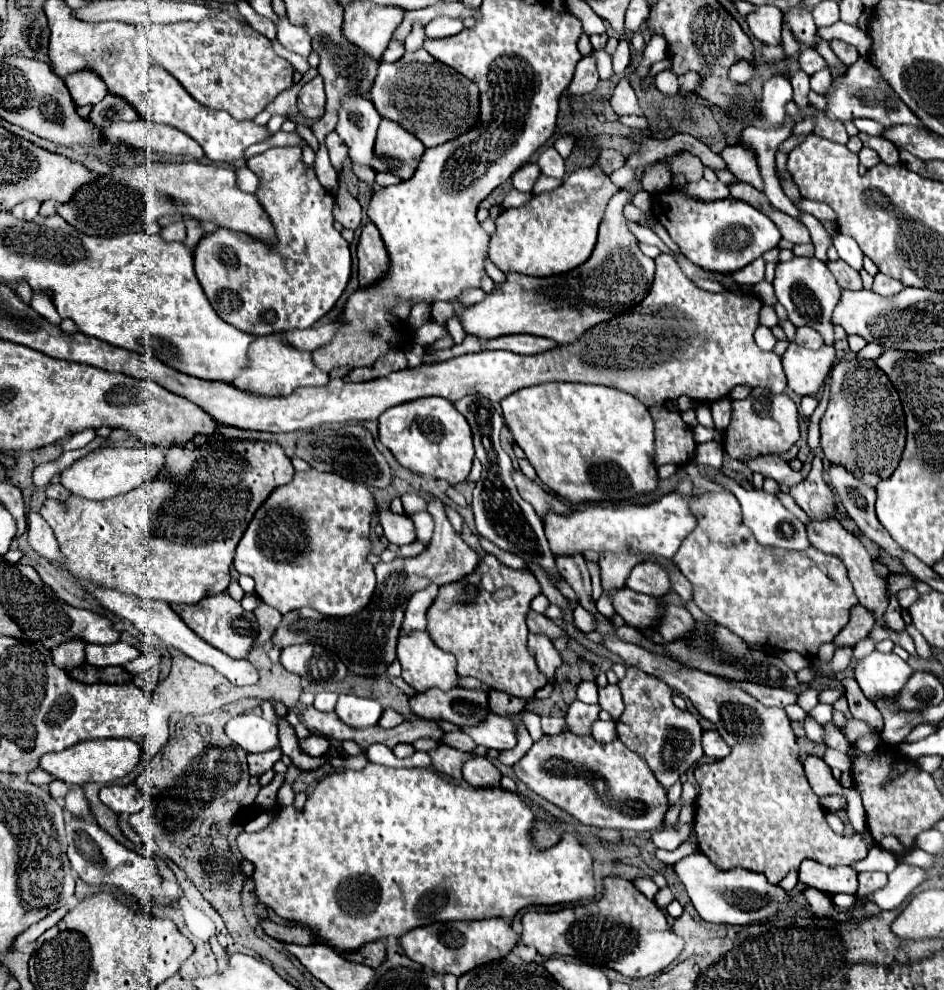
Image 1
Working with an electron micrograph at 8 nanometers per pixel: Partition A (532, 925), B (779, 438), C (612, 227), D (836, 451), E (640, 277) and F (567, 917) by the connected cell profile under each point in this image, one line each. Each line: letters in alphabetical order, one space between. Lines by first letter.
A F
B
C E
D

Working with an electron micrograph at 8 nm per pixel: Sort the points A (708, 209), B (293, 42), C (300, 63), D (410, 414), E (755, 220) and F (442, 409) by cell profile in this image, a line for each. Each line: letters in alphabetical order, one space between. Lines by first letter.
A E
B
C
D F

